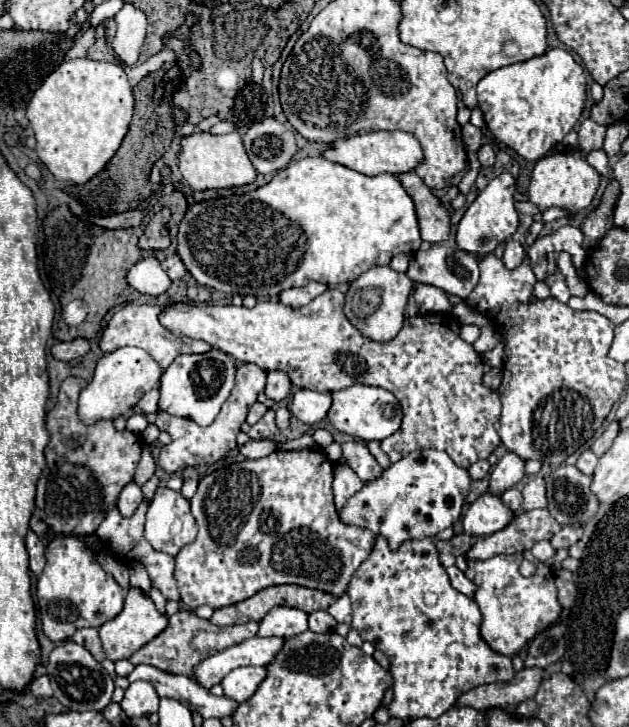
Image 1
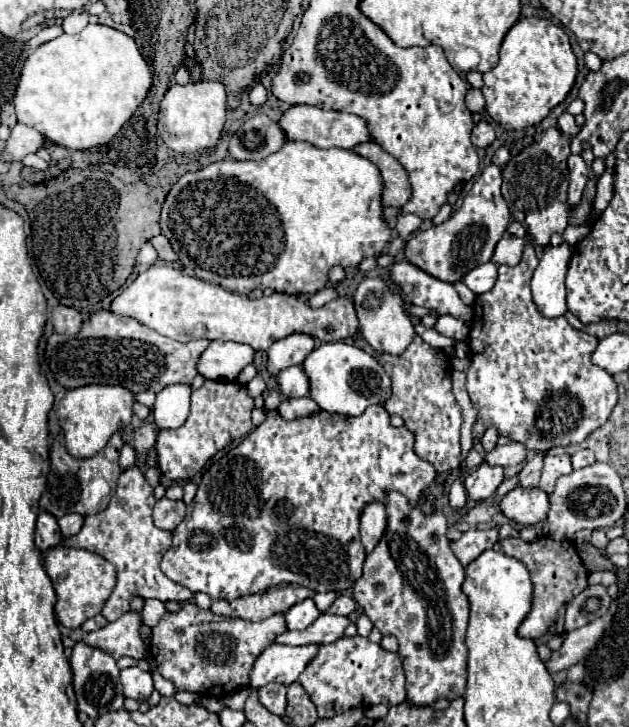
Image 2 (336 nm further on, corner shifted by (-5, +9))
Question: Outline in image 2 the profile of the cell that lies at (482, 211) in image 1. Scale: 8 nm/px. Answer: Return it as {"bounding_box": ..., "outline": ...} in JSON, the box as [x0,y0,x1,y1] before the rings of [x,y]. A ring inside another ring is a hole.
{"bounding_box":[405,164,511,284],"outline":[[[489,164],[481,172],[473,188],[465,194],[463,204],[451,214],[447,222],[409,238],[405,256],[411,264],[425,270],[427,274],[453,284],[461,280],[471,268],[491,260],[495,246],[501,240],[503,232],[507,230],[509,222],[511,222],[511,212],[505,198],[501,196],[501,168]]]}

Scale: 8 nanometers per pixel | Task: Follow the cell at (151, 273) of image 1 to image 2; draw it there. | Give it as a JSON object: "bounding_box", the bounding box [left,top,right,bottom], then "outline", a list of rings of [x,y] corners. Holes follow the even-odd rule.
{"bounding_box":[137,242,157,266],"outline":[[[145,242],[143,248],[141,248],[141,252],[139,252],[139,256],[137,256],[137,264],[141,264],[141,266],[153,266],[155,262],[157,262],[157,252],[151,246],[151,242]]]}

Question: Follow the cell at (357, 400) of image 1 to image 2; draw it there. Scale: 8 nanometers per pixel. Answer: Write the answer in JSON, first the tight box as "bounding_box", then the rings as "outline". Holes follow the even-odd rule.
{"bounding_box":[303,342,391,416],"outline":[[[337,342],[321,344],[303,362],[303,370],[309,376],[309,396],[319,404],[321,410],[343,416],[361,416],[369,406],[385,404],[391,398],[391,378],[379,366],[375,356],[361,348]]]}

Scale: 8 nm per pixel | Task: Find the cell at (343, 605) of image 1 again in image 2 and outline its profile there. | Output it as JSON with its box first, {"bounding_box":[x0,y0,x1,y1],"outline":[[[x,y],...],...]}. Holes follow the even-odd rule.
{"bounding_box":[313,592,337,612],"outline":[[[323,592],[323,594],[315,594],[315,598],[313,598],[313,602],[317,604],[317,608],[321,610],[321,612],[325,612],[331,604],[333,604],[333,600],[337,598],[337,594],[335,592]]]}

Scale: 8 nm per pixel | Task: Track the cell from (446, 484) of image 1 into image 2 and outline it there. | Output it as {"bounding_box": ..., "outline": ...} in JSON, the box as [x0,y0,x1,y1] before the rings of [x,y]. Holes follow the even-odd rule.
{"bounding_box":[483,442,527,466],"outline":[[[513,442],[511,446],[495,446],[491,452],[485,454],[483,464],[489,466],[517,466],[519,462],[523,462],[527,458],[527,450],[523,448],[523,444]]]}

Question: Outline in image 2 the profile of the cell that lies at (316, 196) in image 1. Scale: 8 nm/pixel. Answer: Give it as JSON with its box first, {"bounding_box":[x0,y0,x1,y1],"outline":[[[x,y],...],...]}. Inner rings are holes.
{"bounding_box":[161,142,391,294],"outline":[[[285,142],[283,148],[263,160],[247,160],[247,162],[239,162],[239,160],[221,160],[221,162],[213,162],[197,172],[187,172],[183,174],[173,188],[169,190],[165,202],[163,202],[163,210],[161,210],[161,232],[169,238],[175,254],[179,256],[179,260],[185,266],[185,272],[211,282],[211,284],[219,284],[225,290],[237,292],[237,294],[249,294],[255,288],[273,288],[275,292],[285,292],[285,294],[315,294],[317,290],[325,288],[327,284],[327,272],[331,266],[341,266],[341,268],[349,268],[349,266],[359,266],[365,258],[369,256],[377,256],[385,250],[385,246],[391,240],[391,228],[385,220],[385,212],[383,212],[383,178],[379,168],[355,154],[353,150],[341,150],[341,148],[329,148],[329,150],[321,150],[315,148],[309,142]]]}

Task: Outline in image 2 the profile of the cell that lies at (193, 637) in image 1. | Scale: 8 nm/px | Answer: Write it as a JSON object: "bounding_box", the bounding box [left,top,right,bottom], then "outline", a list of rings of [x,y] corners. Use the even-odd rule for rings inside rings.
{"bounding_box":[151,602,285,698],"outline":[[[185,602],[179,612],[167,612],[153,628],[151,656],[159,664],[161,676],[171,680],[177,690],[221,698],[249,684],[249,670],[255,656],[259,656],[259,652],[285,630],[283,614],[273,614],[259,622],[247,622],[241,618],[223,618],[211,610],[199,608],[195,602]]]}

